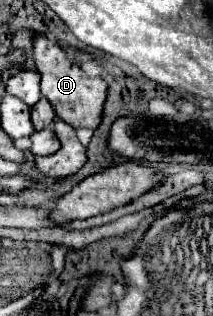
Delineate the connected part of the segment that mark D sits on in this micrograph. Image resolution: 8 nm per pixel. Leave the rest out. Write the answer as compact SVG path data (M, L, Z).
M41 34L33 38L33 58L35 58L35 68L41 74L41 94L53 104L57 118L61 118L65 124L73 128L95 130L101 122L101 112L107 96L105 80L87 76L77 64L73 64L67 58L60 46L50 43L49 38L43 38Z

